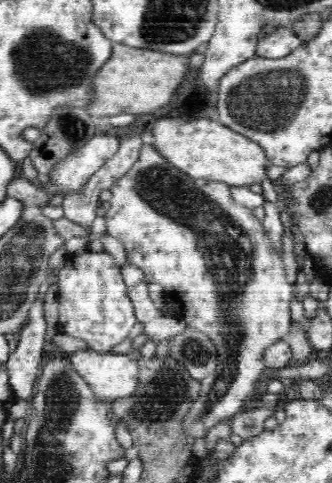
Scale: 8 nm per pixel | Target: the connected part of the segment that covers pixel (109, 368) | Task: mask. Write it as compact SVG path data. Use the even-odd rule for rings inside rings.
M77 350L70 355L70 365L101 400L113 402L126 398L139 385L138 362L130 357L130 353Z

